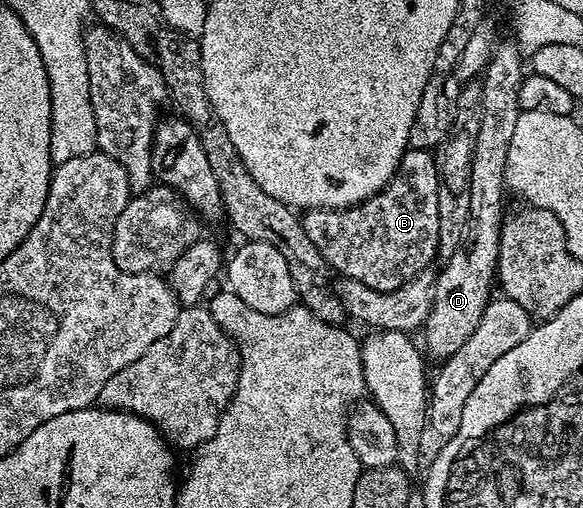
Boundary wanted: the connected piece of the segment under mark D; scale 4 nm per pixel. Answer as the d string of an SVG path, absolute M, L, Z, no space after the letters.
M490 164L490 168L473 168L473 195L470 198L470 214L468 214L468 224L466 230L460 237L460 243L455 252L444 264L442 272L435 277L433 310L429 312L422 327L424 334L424 344L422 346L425 355L435 362L443 362L452 357L458 348L462 347L470 335L475 332L479 325L487 305L491 299L491 286L497 273L499 256L499 234L504 223L502 216L502 206L504 204L504 194L506 195L505 177L498 173L498 164Z

